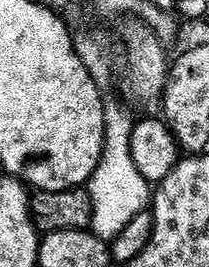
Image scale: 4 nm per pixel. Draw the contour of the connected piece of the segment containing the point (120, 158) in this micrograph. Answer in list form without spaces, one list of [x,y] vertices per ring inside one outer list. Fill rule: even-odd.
[[[111,107],[106,114],[106,141],[98,169],[90,179],[88,191],[94,207],[92,231],[95,236],[107,242],[113,241],[136,218],[136,214],[147,211],[152,200],[152,184],[143,178],[132,160],[132,138],[135,117]]]

